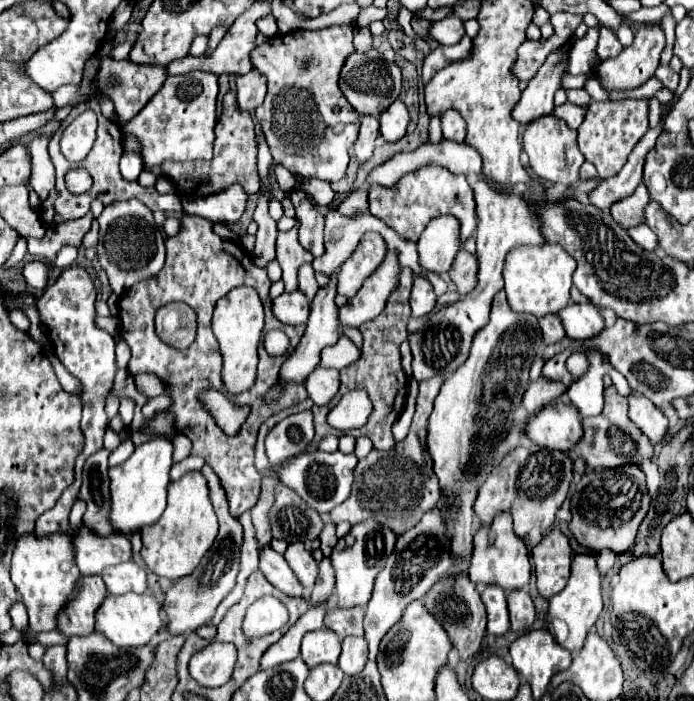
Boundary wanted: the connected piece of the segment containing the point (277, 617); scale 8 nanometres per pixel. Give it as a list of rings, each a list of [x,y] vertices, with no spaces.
[[[266,595],[248,607],[242,629],[248,637],[258,637],[258,635],[266,635],[270,631],[276,631],[286,623],[288,623],[286,605],[280,599]]]

